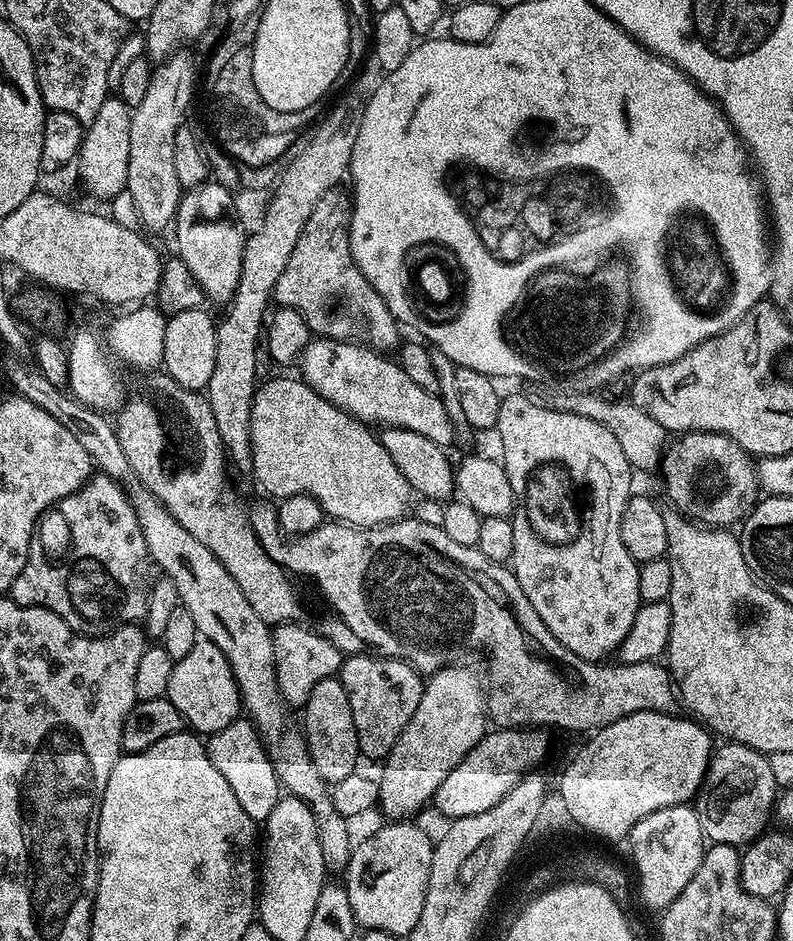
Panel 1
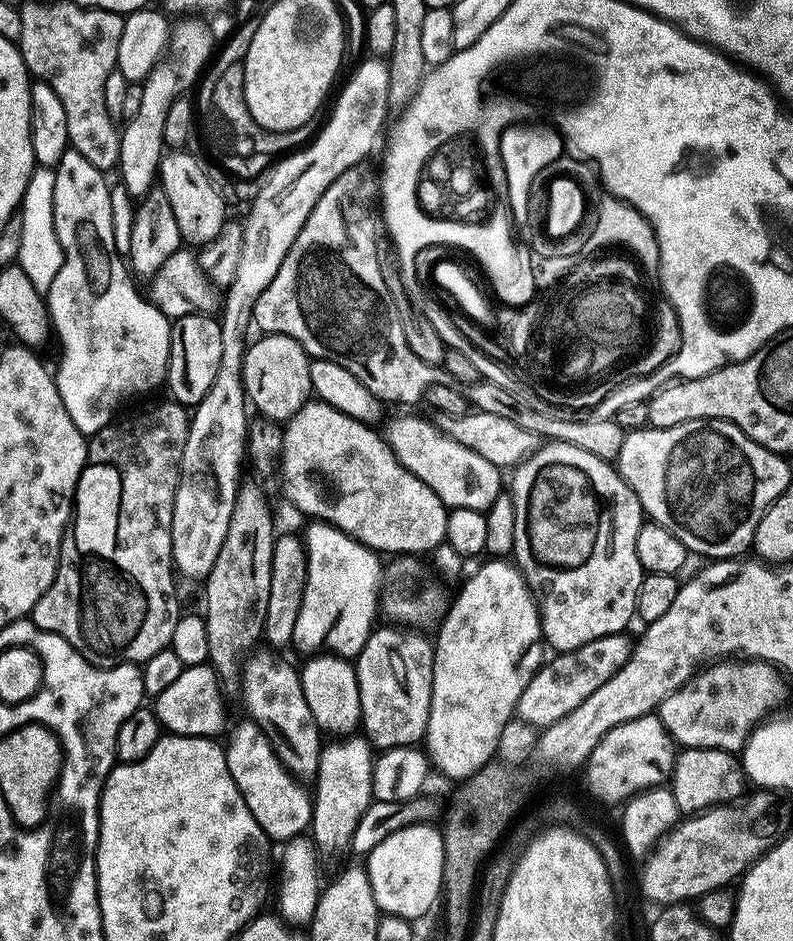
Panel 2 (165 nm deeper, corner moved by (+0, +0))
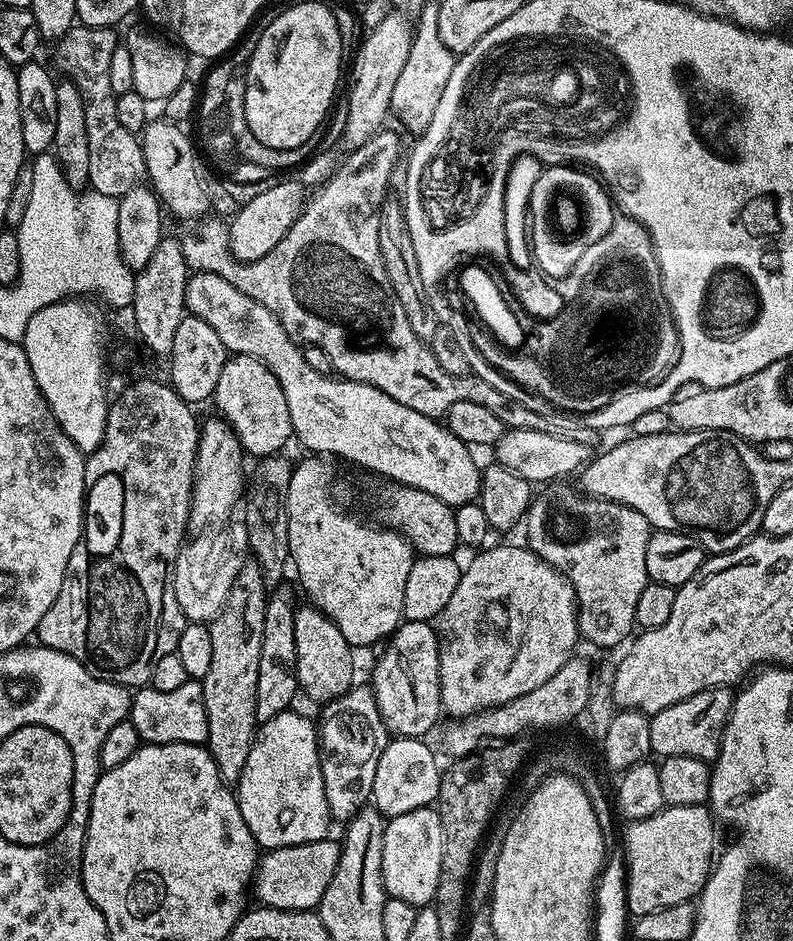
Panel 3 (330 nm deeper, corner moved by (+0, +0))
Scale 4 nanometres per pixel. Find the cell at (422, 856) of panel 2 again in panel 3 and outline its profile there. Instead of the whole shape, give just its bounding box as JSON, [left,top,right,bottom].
[382,807,442,906]

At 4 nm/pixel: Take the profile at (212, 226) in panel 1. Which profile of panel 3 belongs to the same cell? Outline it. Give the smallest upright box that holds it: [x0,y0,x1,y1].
[142,118,209,222]

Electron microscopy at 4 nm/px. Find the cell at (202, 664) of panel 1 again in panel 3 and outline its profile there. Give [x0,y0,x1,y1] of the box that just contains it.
[130,678,208,744]

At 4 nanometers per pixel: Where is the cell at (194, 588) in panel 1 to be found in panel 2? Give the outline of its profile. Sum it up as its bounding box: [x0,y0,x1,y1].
[238,651,322,778]

